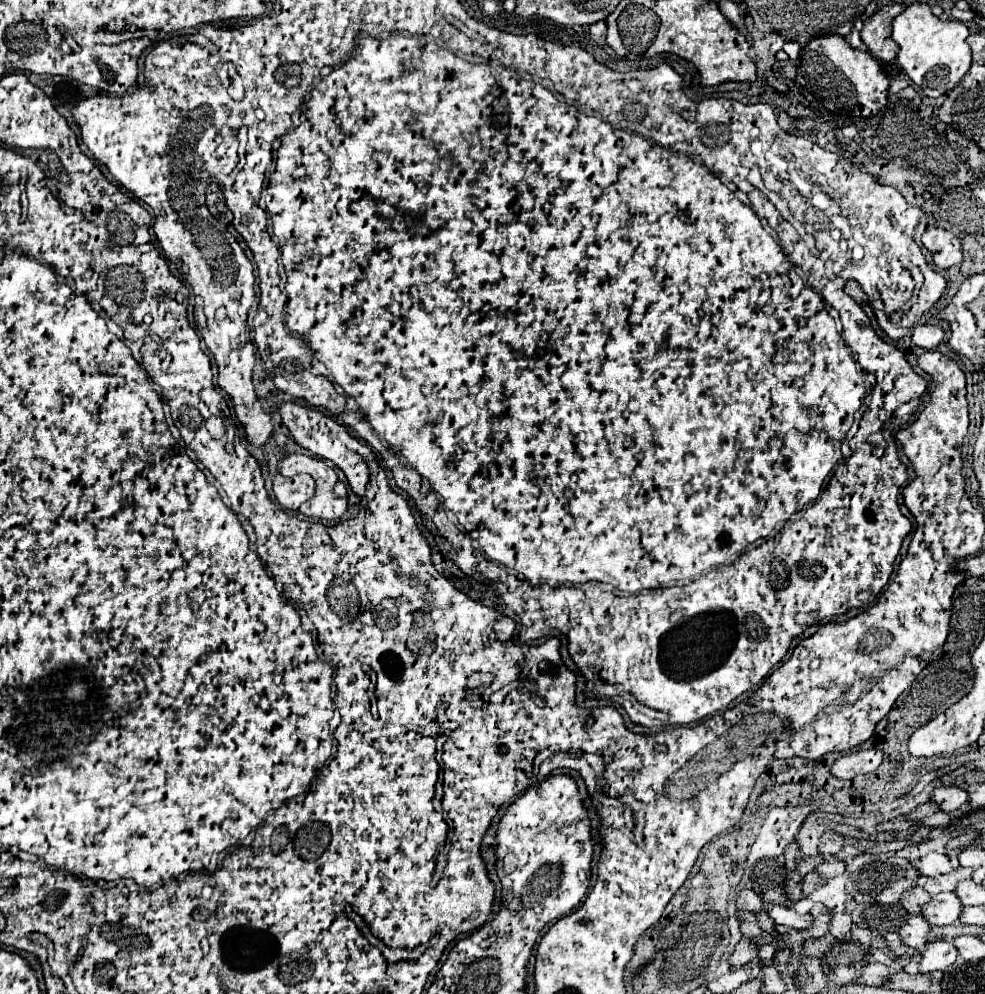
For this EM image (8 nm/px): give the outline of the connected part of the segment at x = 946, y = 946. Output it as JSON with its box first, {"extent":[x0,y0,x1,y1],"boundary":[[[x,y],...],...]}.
{"extent":[919,940,957,972],"boundary":[[[937,940],[927,944],[927,948],[921,952],[921,962],[919,962],[919,972],[945,972],[953,966],[957,958],[957,950],[953,946],[953,942],[945,942],[945,940]]]}

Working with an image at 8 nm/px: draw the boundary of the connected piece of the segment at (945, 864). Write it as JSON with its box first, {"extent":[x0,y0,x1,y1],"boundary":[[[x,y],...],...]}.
{"extent":[915,852,953,876],"boundary":[[[931,852],[931,854],[923,856],[921,860],[917,860],[915,870],[919,872],[919,876],[941,876],[941,874],[951,872],[953,866],[945,854]]]}

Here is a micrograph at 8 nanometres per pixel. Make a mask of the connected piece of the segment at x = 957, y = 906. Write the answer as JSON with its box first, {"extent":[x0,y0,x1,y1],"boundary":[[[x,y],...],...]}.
{"extent":[921,892,961,926],"boundary":[[[943,892],[933,896],[929,902],[921,906],[923,918],[931,926],[943,926],[943,924],[959,924],[961,914],[961,902],[953,892]]]}

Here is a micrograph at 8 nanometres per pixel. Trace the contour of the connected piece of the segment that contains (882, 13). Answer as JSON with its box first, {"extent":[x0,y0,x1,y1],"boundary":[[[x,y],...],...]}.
{"extent":[861,4,905,63],"boundary":[[[895,4],[891,8],[885,6],[873,16],[869,16],[863,24],[861,40],[871,52],[871,56],[877,58],[878,61],[891,63],[896,59],[899,46],[891,38],[891,24],[893,24],[893,18],[901,14],[903,10],[905,10],[903,4]]]}

